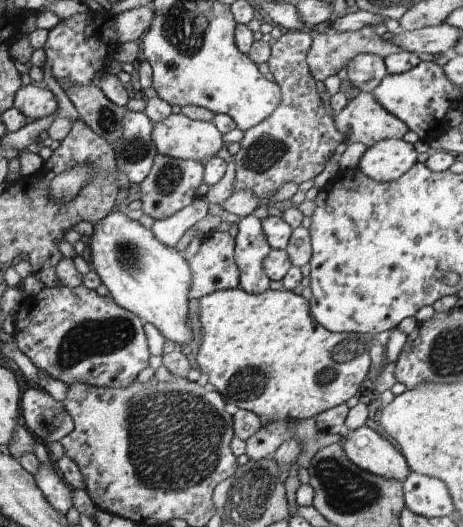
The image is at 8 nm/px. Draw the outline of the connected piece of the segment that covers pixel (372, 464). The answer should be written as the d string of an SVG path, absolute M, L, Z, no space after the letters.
M367 425L354 430L344 429L341 436L345 455L361 469L400 482L411 472L406 457L397 451L395 445Z

